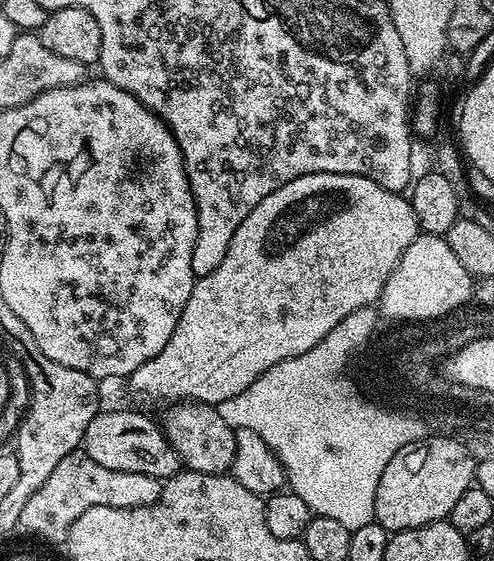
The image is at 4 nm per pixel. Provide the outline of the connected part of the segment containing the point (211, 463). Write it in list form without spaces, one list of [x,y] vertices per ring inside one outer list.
[[[177,401],[164,414],[162,429],[169,444],[178,452],[181,463],[203,474],[228,474],[232,469],[236,430],[222,420],[219,409],[206,402]]]

